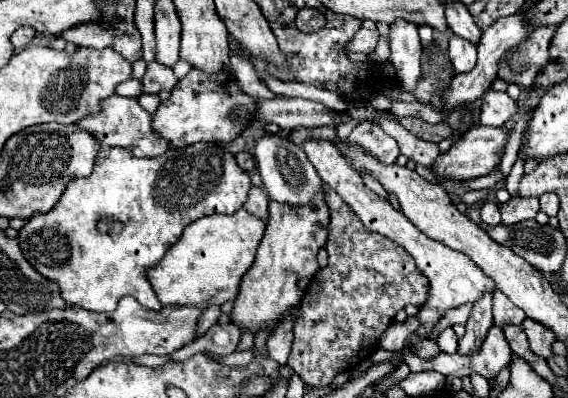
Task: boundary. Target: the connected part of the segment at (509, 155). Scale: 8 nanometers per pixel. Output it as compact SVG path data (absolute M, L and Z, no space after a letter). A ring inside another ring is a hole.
M531 108L527 110L515 123L513 129L511 130L511 137L509 138L509 143L505 147L504 154L501 158L501 163L499 164L499 170L503 173L503 177L507 178L512 166L514 165L518 151L521 146L521 138L524 133L525 127L528 122L529 115L531 114Z

